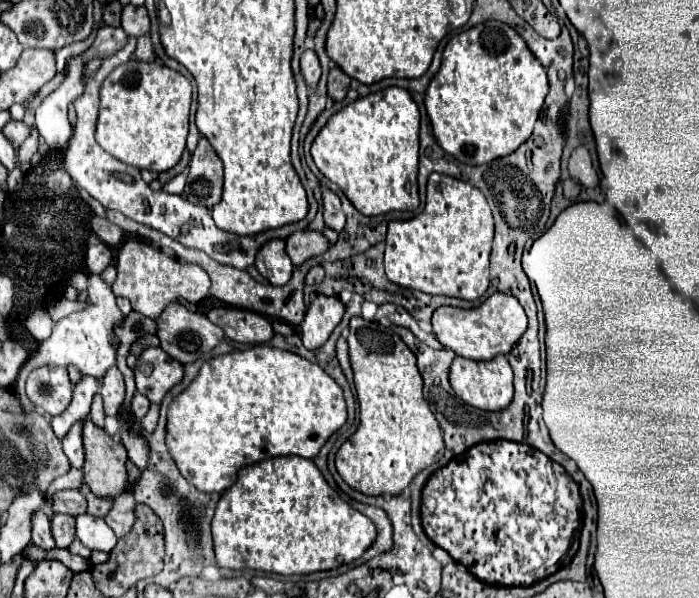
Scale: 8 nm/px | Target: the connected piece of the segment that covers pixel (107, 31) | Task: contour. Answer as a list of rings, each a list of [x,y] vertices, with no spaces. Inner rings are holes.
[[[102,26],[98,30],[96,42],[84,52],[84,56],[88,60],[92,58],[108,58],[112,54],[116,54],[118,50],[122,50],[126,46],[126,32],[122,28],[114,28],[114,26]]]

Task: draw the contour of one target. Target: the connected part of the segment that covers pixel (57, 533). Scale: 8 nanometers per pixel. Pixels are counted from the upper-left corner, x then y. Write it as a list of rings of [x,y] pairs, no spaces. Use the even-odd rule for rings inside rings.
[[[54,514],[52,516],[52,536],[54,536],[58,548],[68,548],[74,542],[74,538],[76,538],[74,524],[76,524],[74,518],[68,514]]]

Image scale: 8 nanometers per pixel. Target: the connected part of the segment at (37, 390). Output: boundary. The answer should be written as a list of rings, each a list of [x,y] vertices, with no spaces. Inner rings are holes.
[[[44,366],[32,370],[26,380],[26,394],[30,402],[50,416],[62,414],[72,400],[72,382],[66,368]]]

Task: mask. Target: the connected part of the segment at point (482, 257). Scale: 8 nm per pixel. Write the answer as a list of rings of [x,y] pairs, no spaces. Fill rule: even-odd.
[[[434,172],[428,178],[428,198],[422,214],[410,220],[394,220],[388,224],[384,270],[388,280],[402,288],[414,288],[426,294],[456,296],[462,300],[478,300],[490,285],[492,238],[494,220],[484,194],[468,182]]]

